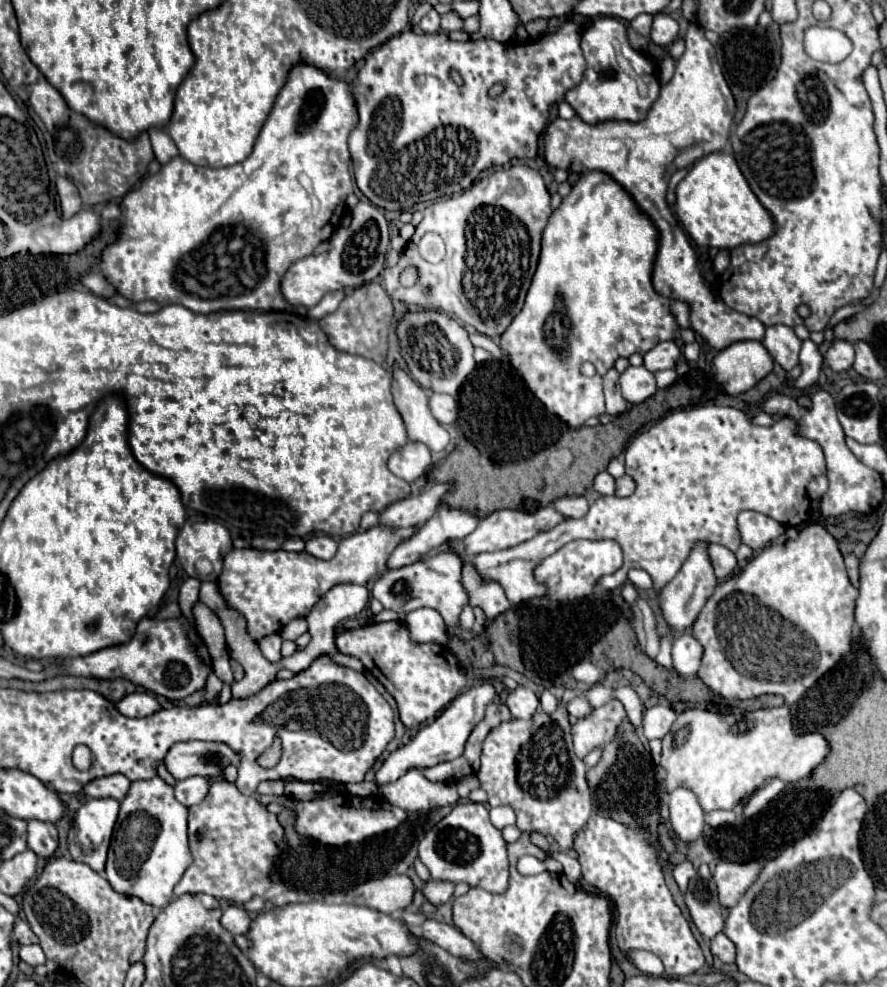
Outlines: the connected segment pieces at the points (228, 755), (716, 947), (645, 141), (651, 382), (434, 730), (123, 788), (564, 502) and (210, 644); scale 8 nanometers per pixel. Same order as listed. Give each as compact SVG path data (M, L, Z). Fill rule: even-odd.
M185 741L175 743L167 751L163 763L177 781L183 781L193 775L201 777L221 775L221 771L227 765L239 765L239 755L233 753L225 743Z
M717 933L711 939L711 953L717 955L723 963L733 963L735 961L735 945L729 941L725 933Z
M691 23L685 31L685 51L677 61L673 79L661 87L659 99L649 109L647 117L639 123L607 121L599 125L587 125L579 117L561 119L549 123L545 131L545 161L553 169L565 169L573 173L603 171L615 179L635 201L635 205L653 221L659 231L657 253L653 261L651 281L659 295L667 299L679 299L689 305L689 323L713 351L721 351L731 343L755 339L761 341L765 325L749 315L733 311L715 299L715 295L703 283L697 269L697 257L689 243L689 237L673 217L665 193L667 193L667 167L677 157L679 149L699 143L705 131L727 131L735 115L735 99L723 77L721 64L715 55L715 47L707 41L703 29ZM697 131L697 139L695 139Z
M629 365L621 373L619 385L621 385L623 397L629 403L643 403L657 391L655 375L651 371L647 371L645 367L633 367L633 365Z
M483 683L483 685L475 687L475 689L465 691L457 699L453 699L453 703L449 703L449 707L433 723L423 725L419 729L419 733L407 745L403 745L403 747L389 753L389 757L383 761L383 765L375 773L375 783L377 785L393 783L401 775L405 775L409 769L423 771L423 769L433 767L437 763L457 759L463 753L463 747L465 747L465 741L467 741L469 733L483 719L485 707L493 701L493 695L495 695L495 687L491 683Z
M117 773L117 775L93 779L91 783L85 785L83 791L87 797L111 797L111 799L121 801L127 795L129 785L131 785L131 781L125 779L125 775Z
M561 497L553 503L553 507L565 517L583 517L589 511L589 503L585 497Z
M201 601L193 605L193 615L197 623L197 633L203 639L203 643L209 649L209 655L213 655L213 671L223 683L233 683L233 673L229 667L229 653L225 645L225 631L221 627L221 621L217 615L205 607Z

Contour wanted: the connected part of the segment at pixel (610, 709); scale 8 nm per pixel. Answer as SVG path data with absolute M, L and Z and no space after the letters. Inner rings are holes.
M609 701L607 705L593 711L589 717L579 719L573 725L575 755L583 759L591 749L611 741L617 733L619 723L625 719L627 715L621 701Z

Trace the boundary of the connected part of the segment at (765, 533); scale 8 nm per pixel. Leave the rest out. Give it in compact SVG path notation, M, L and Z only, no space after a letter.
M741 511L737 521L741 531L741 541L755 551L763 549L765 545L769 545L771 541L775 541L779 535L785 533L785 527L781 523L757 511Z

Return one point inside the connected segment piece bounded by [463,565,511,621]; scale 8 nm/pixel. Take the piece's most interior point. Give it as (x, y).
(490, 597)

